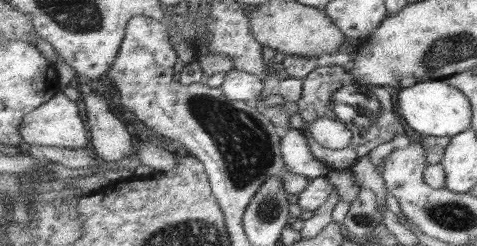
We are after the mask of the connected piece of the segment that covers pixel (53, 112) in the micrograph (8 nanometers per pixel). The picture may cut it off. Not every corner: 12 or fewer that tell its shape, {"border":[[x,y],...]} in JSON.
{"border":[[61,89],[30,112],[24,146],[84,148],[90,131]]}

